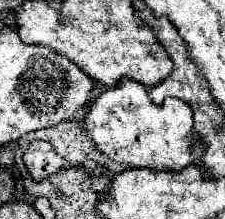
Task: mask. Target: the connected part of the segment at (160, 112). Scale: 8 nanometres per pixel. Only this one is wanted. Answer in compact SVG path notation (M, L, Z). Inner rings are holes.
M122 79L114 89L94 97L80 125L102 155L134 169L182 171L202 157L202 147L194 141L194 119L188 103L170 97L158 107L148 97L148 89L142 83L130 83L130 79Z

